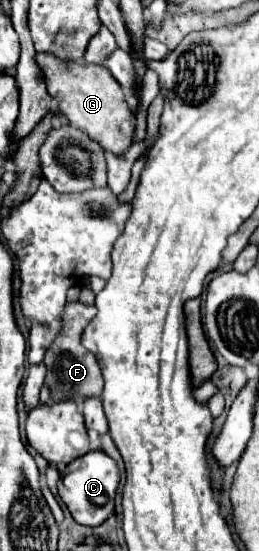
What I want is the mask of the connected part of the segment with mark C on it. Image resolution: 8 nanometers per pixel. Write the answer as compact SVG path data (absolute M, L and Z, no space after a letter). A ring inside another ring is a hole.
M90 451L88 455L72 461L62 471L62 479L58 483L58 493L66 507L70 509L72 517L80 525L96 527L104 523L114 513L114 497L120 483L120 473L116 461L110 459L104 451Z

